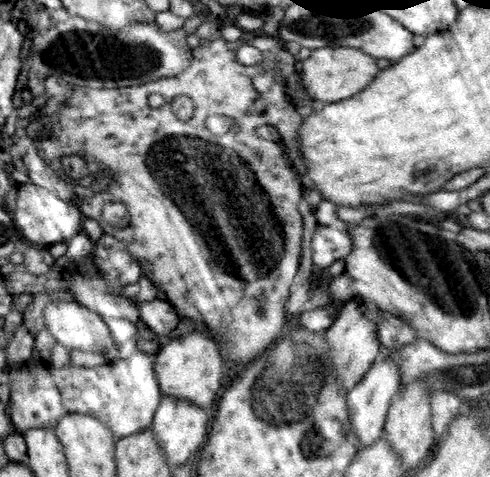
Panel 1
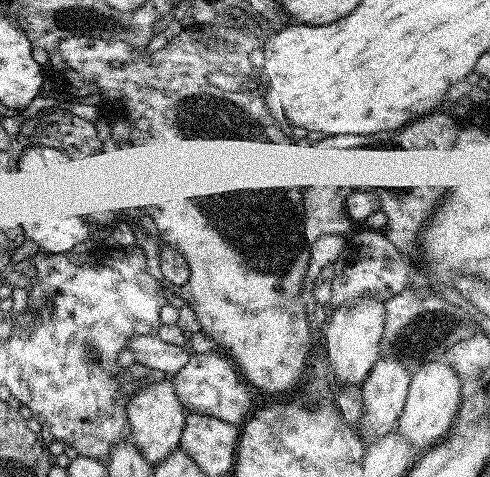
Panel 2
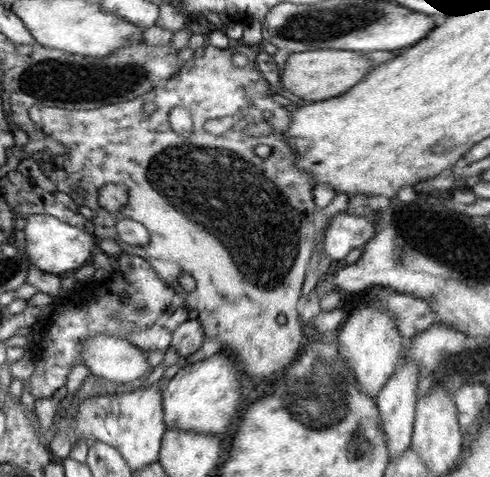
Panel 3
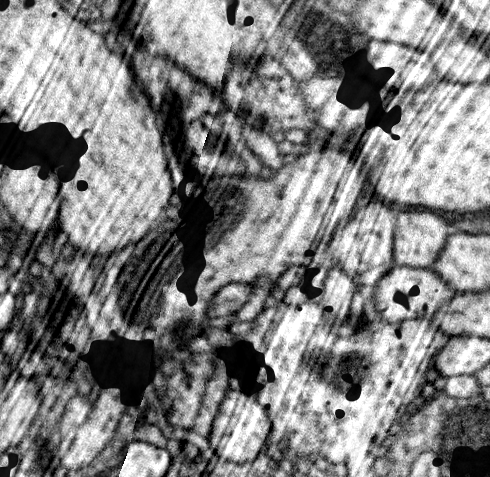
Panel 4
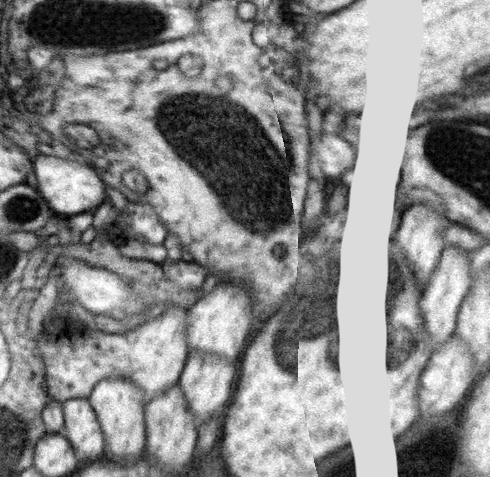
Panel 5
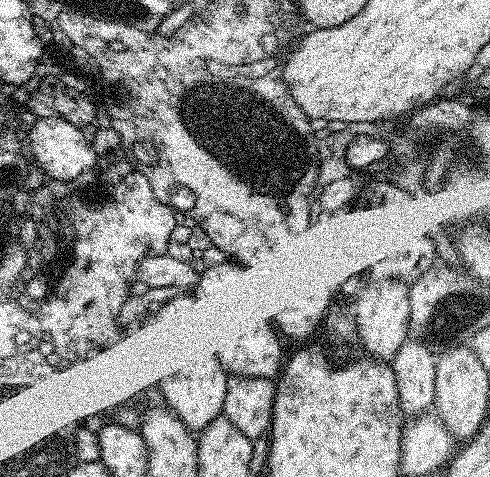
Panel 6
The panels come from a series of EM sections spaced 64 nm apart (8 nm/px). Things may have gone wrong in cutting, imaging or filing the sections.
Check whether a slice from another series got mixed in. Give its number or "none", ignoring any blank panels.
none

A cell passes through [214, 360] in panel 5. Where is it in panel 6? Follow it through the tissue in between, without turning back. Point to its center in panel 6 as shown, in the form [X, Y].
[250, 403]

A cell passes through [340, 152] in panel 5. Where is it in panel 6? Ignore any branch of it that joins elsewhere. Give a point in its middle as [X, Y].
[361, 152]

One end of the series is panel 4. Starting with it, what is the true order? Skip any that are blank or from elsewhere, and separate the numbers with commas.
4, 2, 6, 3, 1, 5

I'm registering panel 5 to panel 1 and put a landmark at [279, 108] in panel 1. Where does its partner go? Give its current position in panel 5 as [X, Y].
[275, 25]

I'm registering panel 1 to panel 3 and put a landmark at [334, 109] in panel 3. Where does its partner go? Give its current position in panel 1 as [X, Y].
[335, 117]

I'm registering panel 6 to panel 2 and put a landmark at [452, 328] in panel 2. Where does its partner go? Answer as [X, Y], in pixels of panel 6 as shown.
[468, 317]

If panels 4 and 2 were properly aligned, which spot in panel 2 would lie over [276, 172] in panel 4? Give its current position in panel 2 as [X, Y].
[298, 303]

